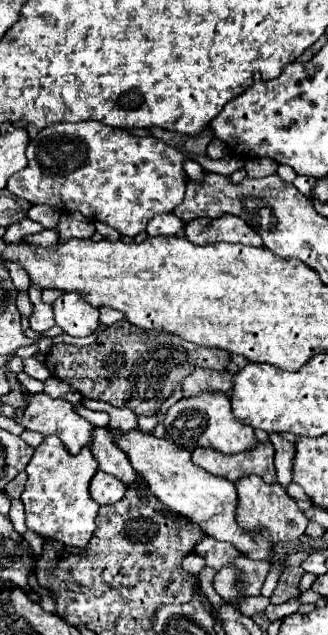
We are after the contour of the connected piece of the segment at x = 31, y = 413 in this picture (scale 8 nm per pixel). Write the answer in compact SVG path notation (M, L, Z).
M43 392L37 394L35 402L23 410L21 424L23 428L41 432L43 436L55 434L71 454L77 454L89 446L91 432L95 430L93 424L73 412L73 406L69 402L49 398Z

